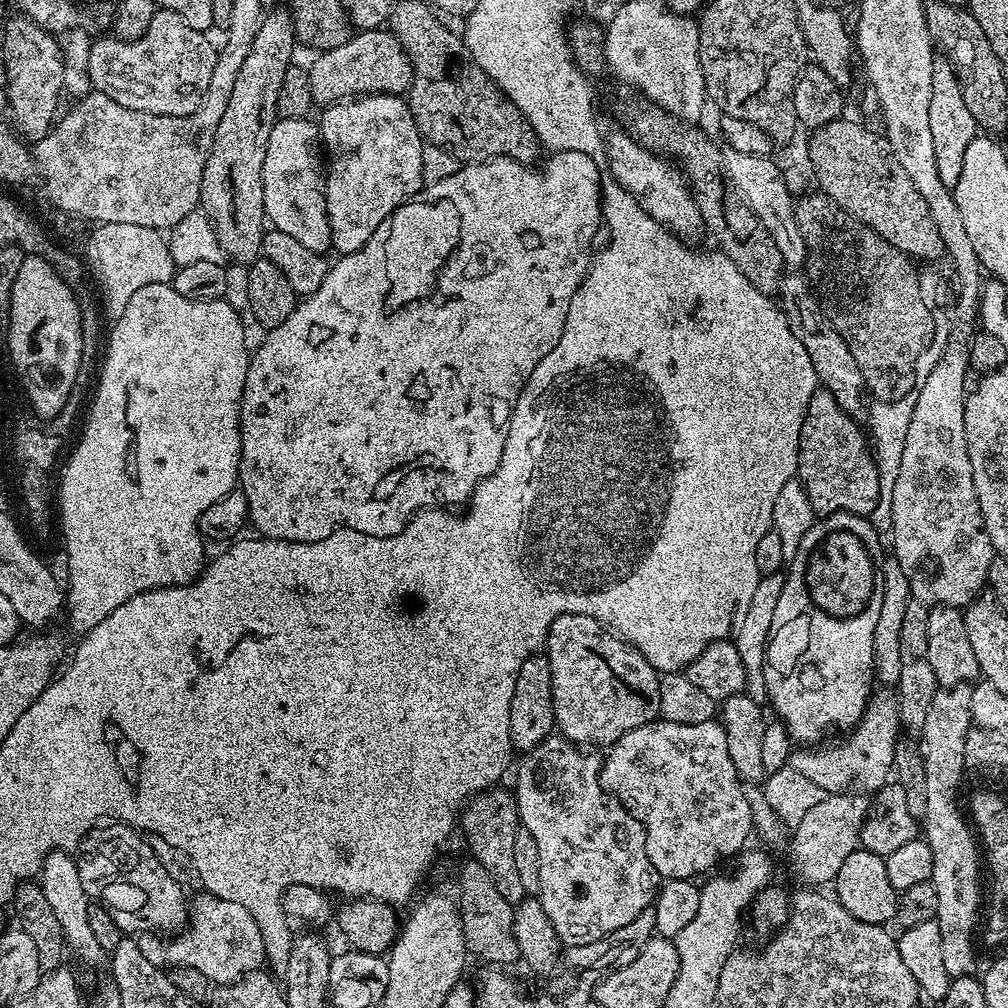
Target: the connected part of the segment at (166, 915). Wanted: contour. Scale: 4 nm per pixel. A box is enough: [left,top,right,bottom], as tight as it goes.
[74,822,189,933]

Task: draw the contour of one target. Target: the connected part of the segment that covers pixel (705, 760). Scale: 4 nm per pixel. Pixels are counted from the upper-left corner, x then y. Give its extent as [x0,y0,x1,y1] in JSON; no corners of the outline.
[600,718,754,881]

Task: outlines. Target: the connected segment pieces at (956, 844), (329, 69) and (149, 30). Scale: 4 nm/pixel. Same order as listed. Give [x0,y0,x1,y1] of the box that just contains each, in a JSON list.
[[918,686,982,978],[307,27,412,106],[88,8,218,118]]

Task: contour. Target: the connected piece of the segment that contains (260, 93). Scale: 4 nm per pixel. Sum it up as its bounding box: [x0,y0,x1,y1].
[199,7,298,266]

